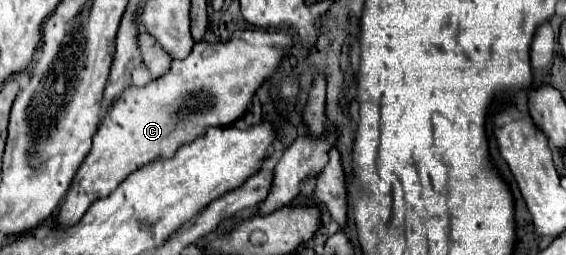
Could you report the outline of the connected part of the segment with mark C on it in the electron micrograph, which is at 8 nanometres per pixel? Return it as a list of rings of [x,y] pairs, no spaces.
[[[237,30],[229,42],[197,42],[191,54],[185,60],[173,60],[171,68],[157,80],[151,80],[145,86],[127,88],[121,98],[113,102],[107,110],[103,122],[99,124],[93,136],[93,148],[81,168],[77,170],[73,184],[59,208],[57,224],[59,228],[69,228],[81,220],[85,210],[99,198],[111,194],[117,184],[121,184],[135,170],[155,162],[157,158],[173,158],[175,152],[199,136],[205,134],[211,126],[229,126],[239,120],[251,106],[255,90],[273,74],[281,56],[291,46],[291,36],[285,32],[267,32],[267,30]]]

